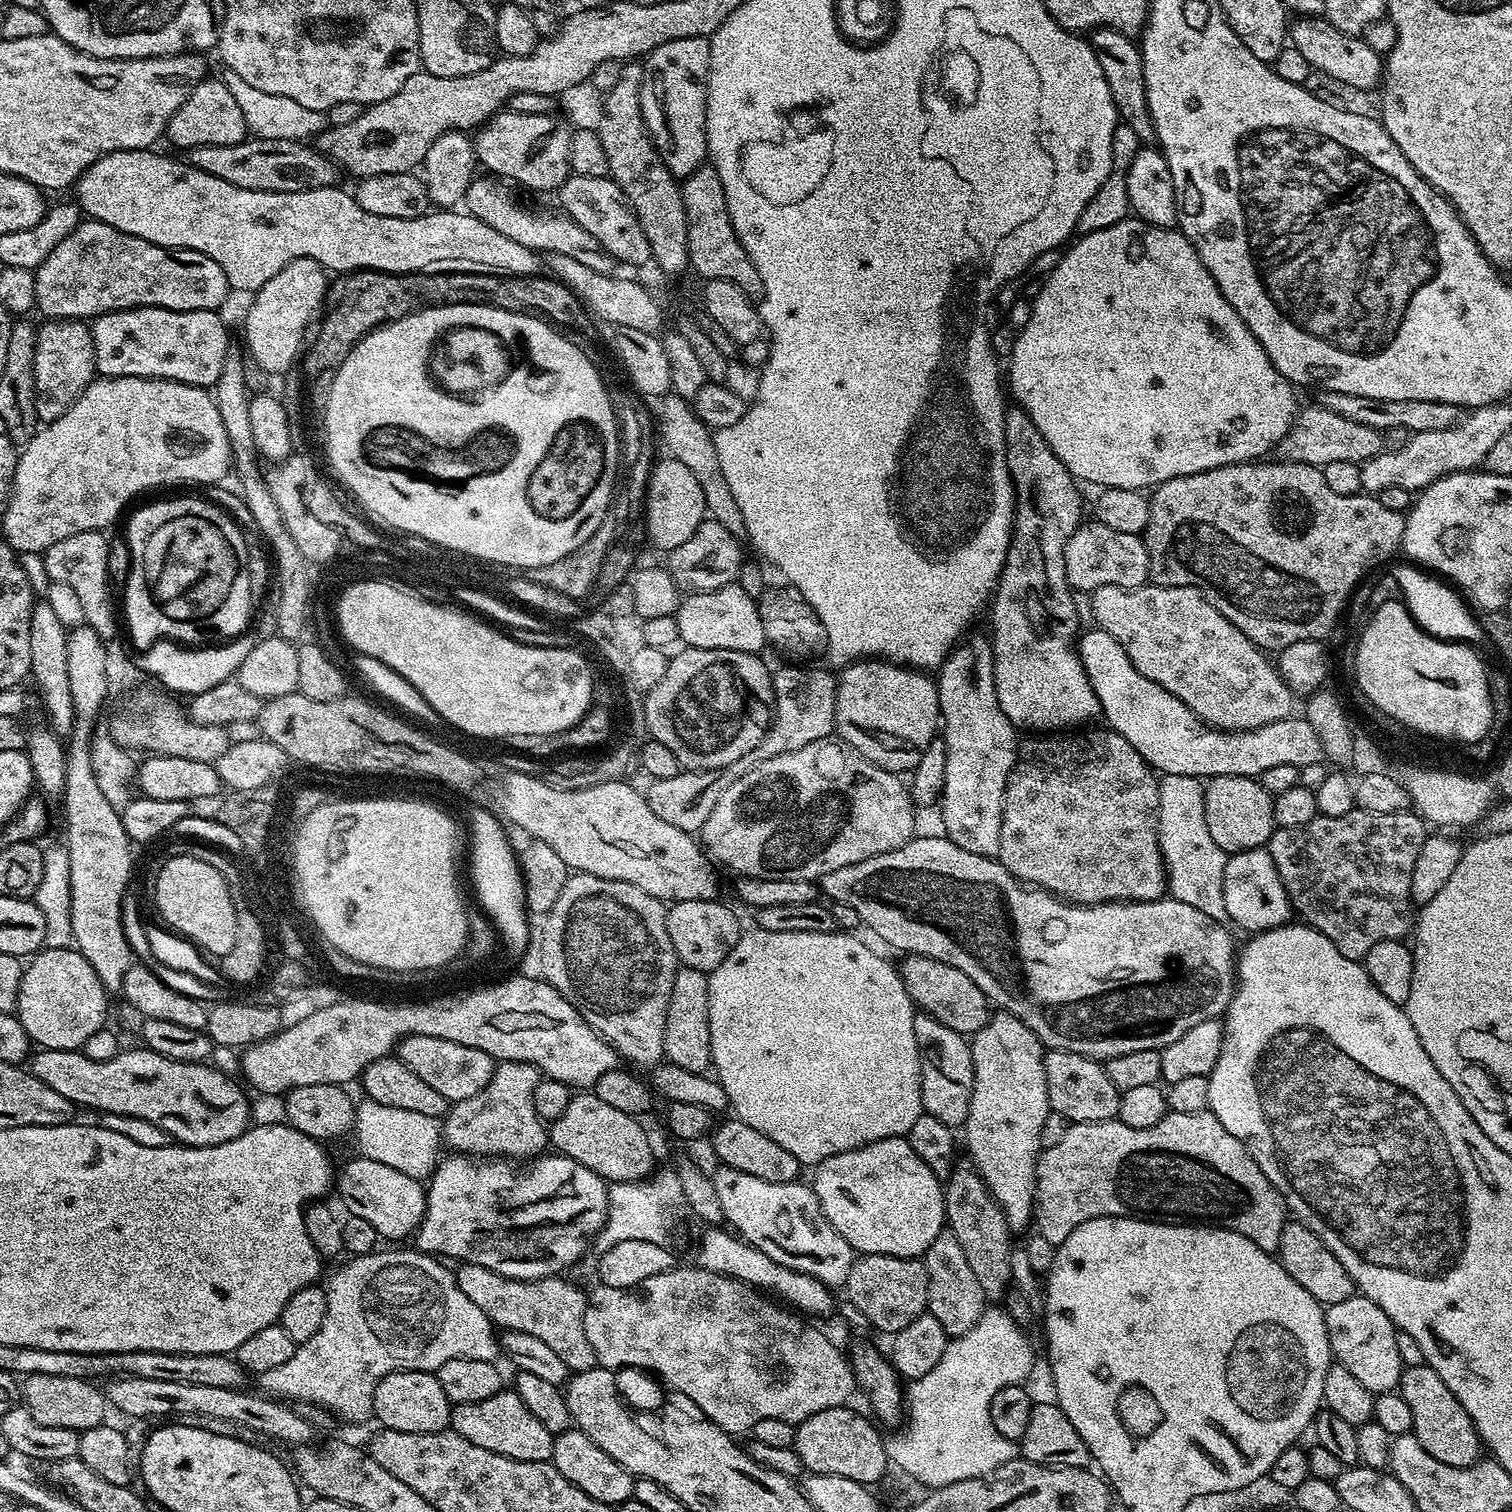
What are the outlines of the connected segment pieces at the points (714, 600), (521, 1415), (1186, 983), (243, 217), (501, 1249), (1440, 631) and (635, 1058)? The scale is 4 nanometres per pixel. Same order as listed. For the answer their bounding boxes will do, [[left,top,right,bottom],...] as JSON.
[[676,582,766,653],[450,1390,554,1462],[819,834,1238,1062],[74,148,542,294],[414,1154,609,1280],[1390,562,1483,644],[540,872,678,1070]]

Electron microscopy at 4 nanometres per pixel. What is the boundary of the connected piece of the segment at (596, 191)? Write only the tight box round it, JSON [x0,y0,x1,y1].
[558,175,651,264]

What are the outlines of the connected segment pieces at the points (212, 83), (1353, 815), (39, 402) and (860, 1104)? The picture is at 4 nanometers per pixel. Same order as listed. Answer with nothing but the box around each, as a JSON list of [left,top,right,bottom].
[[166,78,249,150],[1266,807,1429,961],[34,319,97,422],[708,927,924,1166]]

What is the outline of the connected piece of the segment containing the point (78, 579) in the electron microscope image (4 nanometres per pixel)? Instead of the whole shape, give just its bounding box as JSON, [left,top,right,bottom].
[42,531,118,642]

